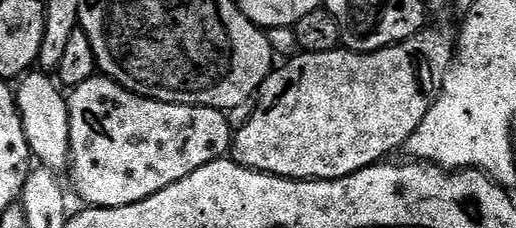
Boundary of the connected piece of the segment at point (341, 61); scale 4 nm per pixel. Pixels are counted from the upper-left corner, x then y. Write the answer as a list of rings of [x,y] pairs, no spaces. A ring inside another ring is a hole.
[[[422,29],[407,42],[378,51],[307,51],[282,62],[257,92],[251,121],[232,136],[233,162],[284,179],[342,179],[382,162],[400,147],[402,150],[423,117],[427,117],[455,59],[451,39],[441,31],[429,30]]]

